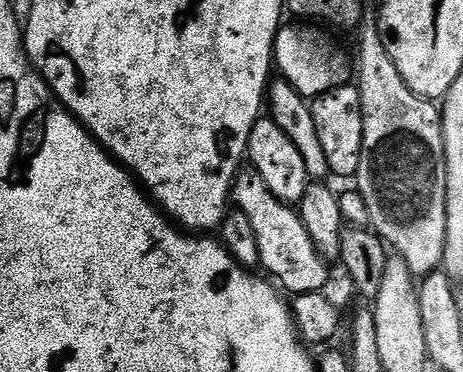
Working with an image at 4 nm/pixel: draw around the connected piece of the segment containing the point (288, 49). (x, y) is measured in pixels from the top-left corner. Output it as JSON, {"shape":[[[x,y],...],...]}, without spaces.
{"shape":[[[297,24],[301,26],[282,25],[277,31],[277,38],[273,41],[273,56],[275,59],[276,69],[281,69],[280,77],[284,81],[289,82],[299,93],[307,100],[318,98],[323,92],[327,92],[331,88],[342,85],[346,81],[345,78],[350,77],[351,66],[345,63],[345,54],[324,34],[321,29],[313,24]]]}

